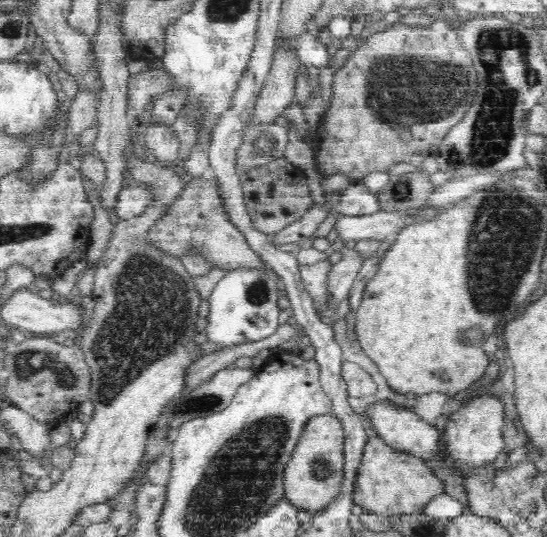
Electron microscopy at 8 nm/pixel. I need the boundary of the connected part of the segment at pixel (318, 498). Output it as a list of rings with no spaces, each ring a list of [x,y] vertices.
[[[322,414],[310,419],[284,473],[285,499],[299,510],[315,514],[326,508],[338,495],[345,467],[345,430],[336,417]]]

